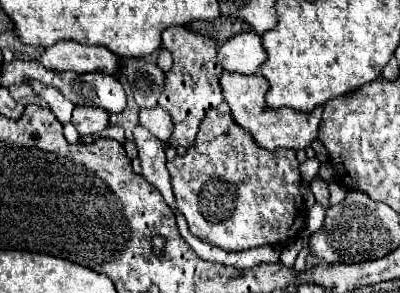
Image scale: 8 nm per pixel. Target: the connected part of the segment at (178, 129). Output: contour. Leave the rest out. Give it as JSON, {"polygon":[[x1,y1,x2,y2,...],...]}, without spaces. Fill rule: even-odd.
{"polygon":[[171,26,163,32,163,48,173,54,173,68,165,74,165,86,159,96,159,106,165,108,175,122,169,144,173,144,175,148,189,148,195,142,197,128,205,112,223,102,223,90,219,88,219,76,223,70,217,62,217,42,199,32,187,30,185,26]]}

